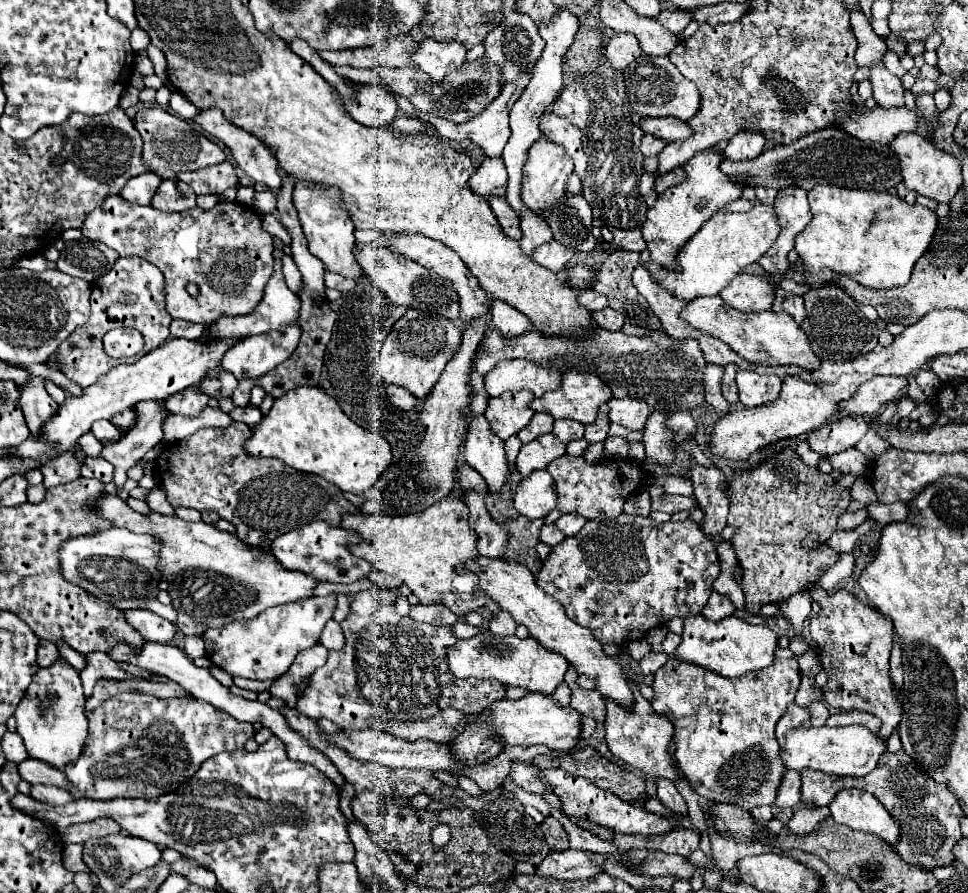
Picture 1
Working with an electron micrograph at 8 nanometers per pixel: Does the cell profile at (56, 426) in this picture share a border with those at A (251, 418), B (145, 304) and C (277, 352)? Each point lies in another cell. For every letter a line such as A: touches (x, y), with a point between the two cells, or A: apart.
A: apart
B: touches (100, 377)
C: touches (226, 351)

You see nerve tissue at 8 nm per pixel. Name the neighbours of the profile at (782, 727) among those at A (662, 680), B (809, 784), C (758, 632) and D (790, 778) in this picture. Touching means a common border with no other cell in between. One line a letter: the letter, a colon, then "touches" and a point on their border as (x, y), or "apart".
A: touches (777, 722)
B: apart
C: apart
D: apart

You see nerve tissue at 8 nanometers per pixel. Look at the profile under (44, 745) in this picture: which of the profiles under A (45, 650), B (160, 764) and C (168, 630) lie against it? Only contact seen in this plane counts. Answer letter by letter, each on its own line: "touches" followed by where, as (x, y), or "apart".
A: touches (49, 664)
B: touches (86, 736)
C: apart

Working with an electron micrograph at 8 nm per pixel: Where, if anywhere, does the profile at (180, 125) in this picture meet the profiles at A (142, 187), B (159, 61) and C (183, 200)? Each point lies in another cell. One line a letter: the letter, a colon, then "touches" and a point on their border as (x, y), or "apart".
A: touches (155, 173)
B: apart
C: touches (169, 177)

